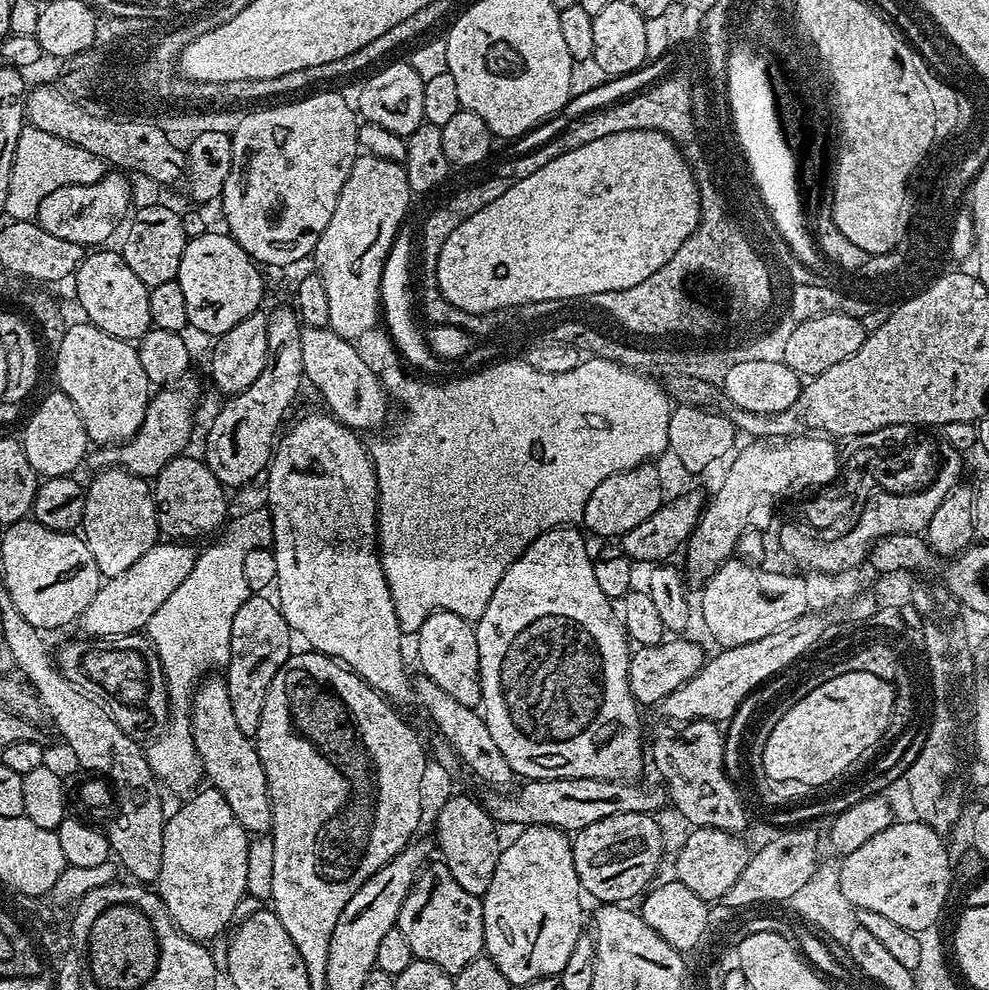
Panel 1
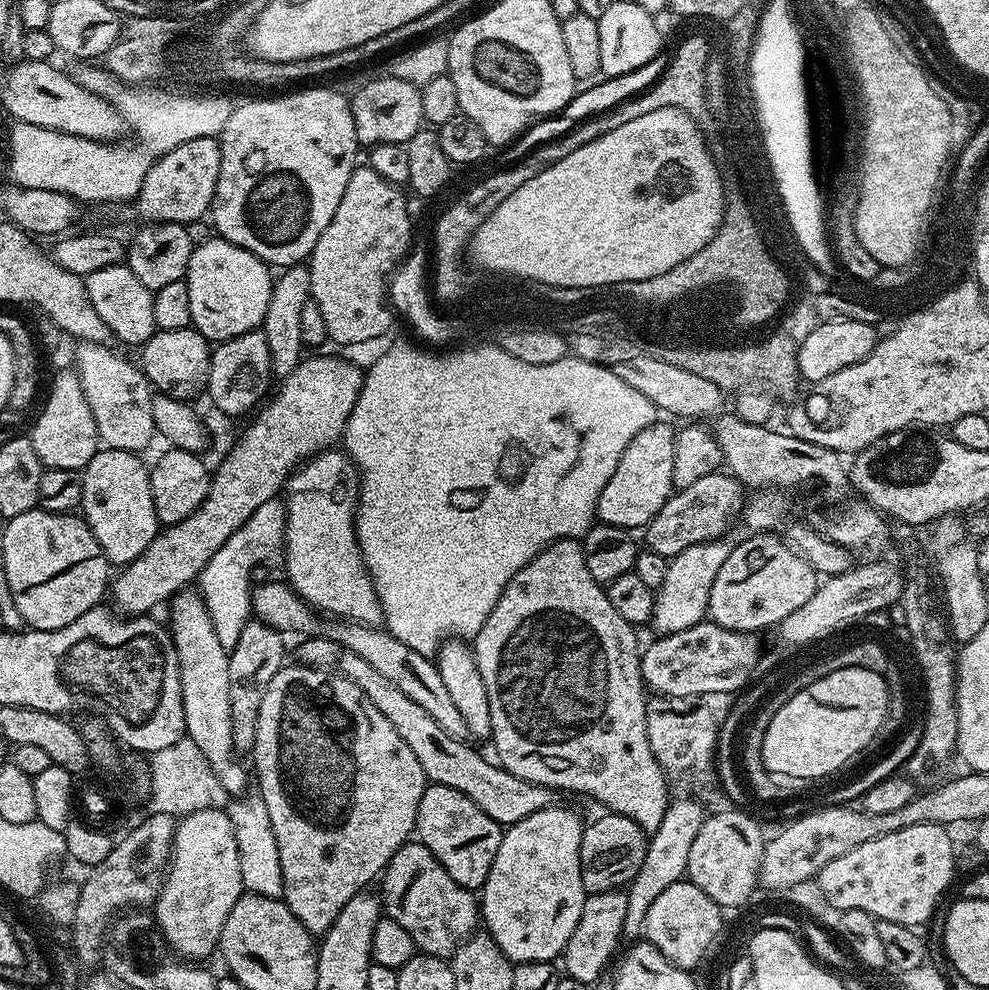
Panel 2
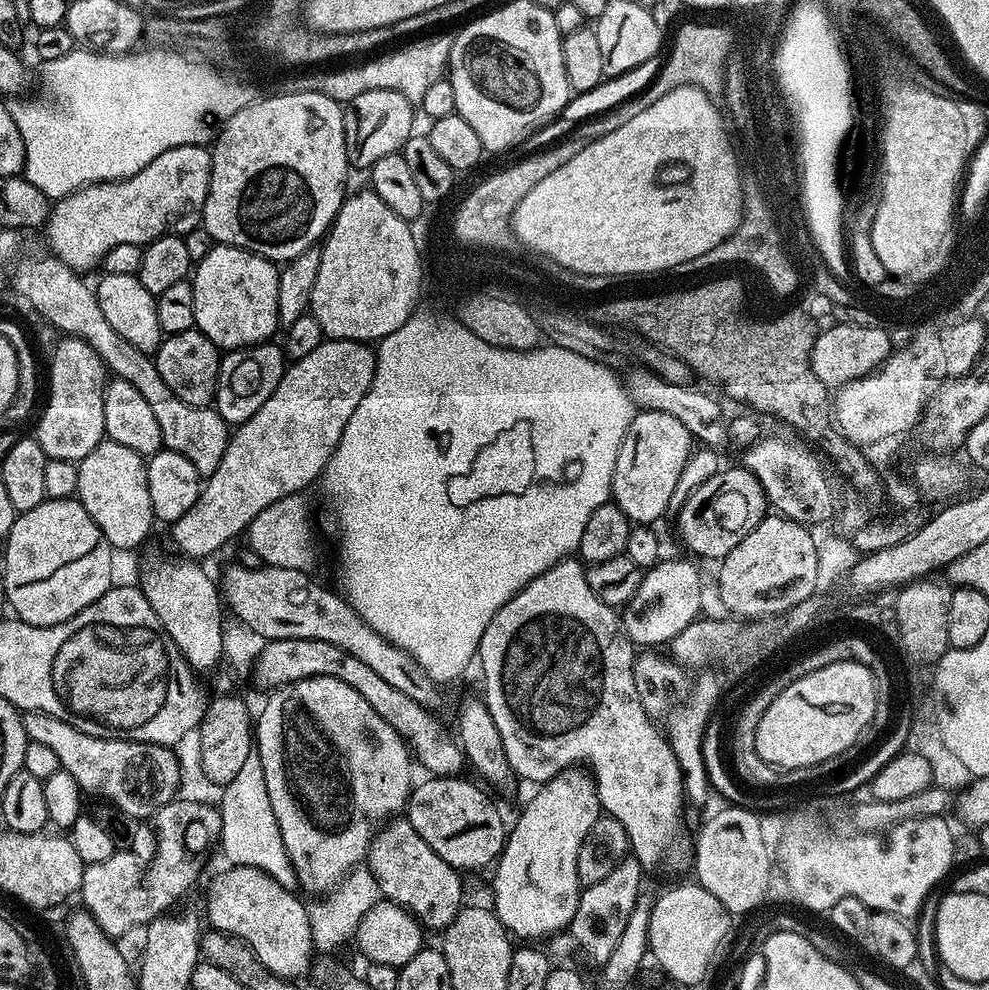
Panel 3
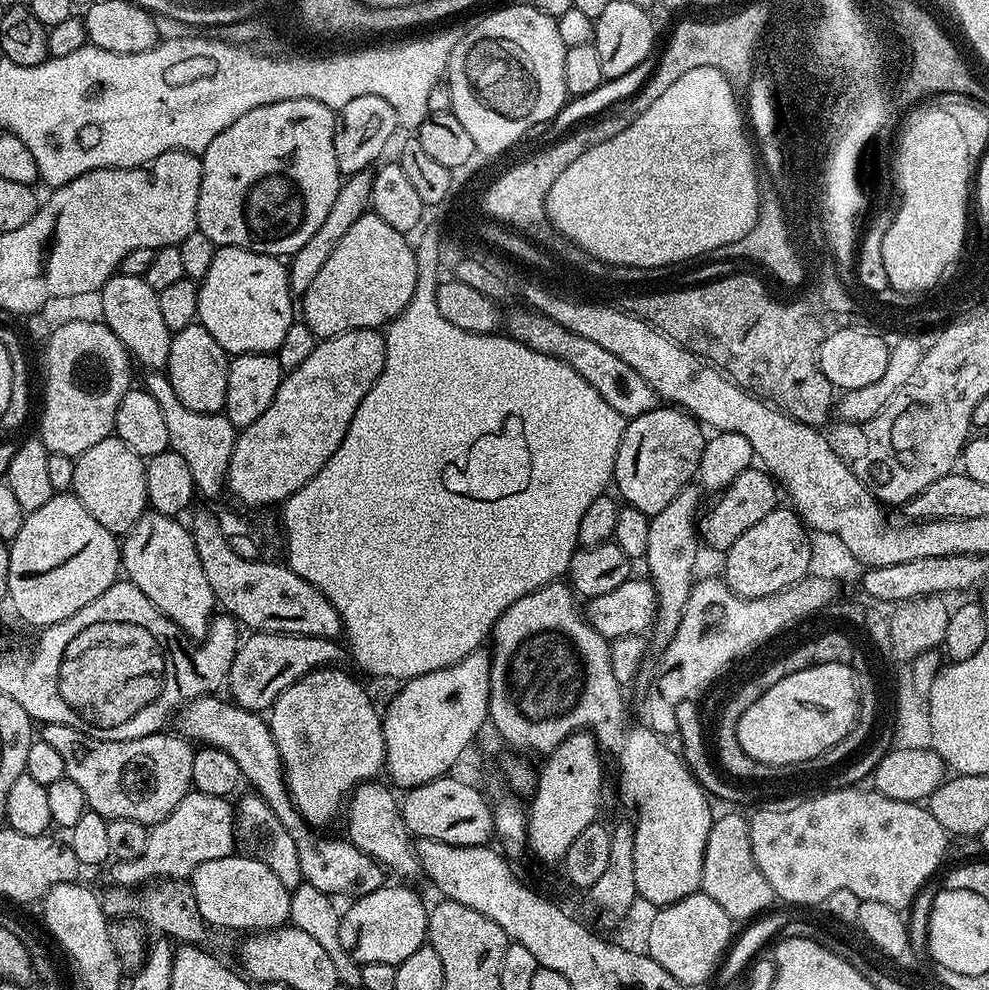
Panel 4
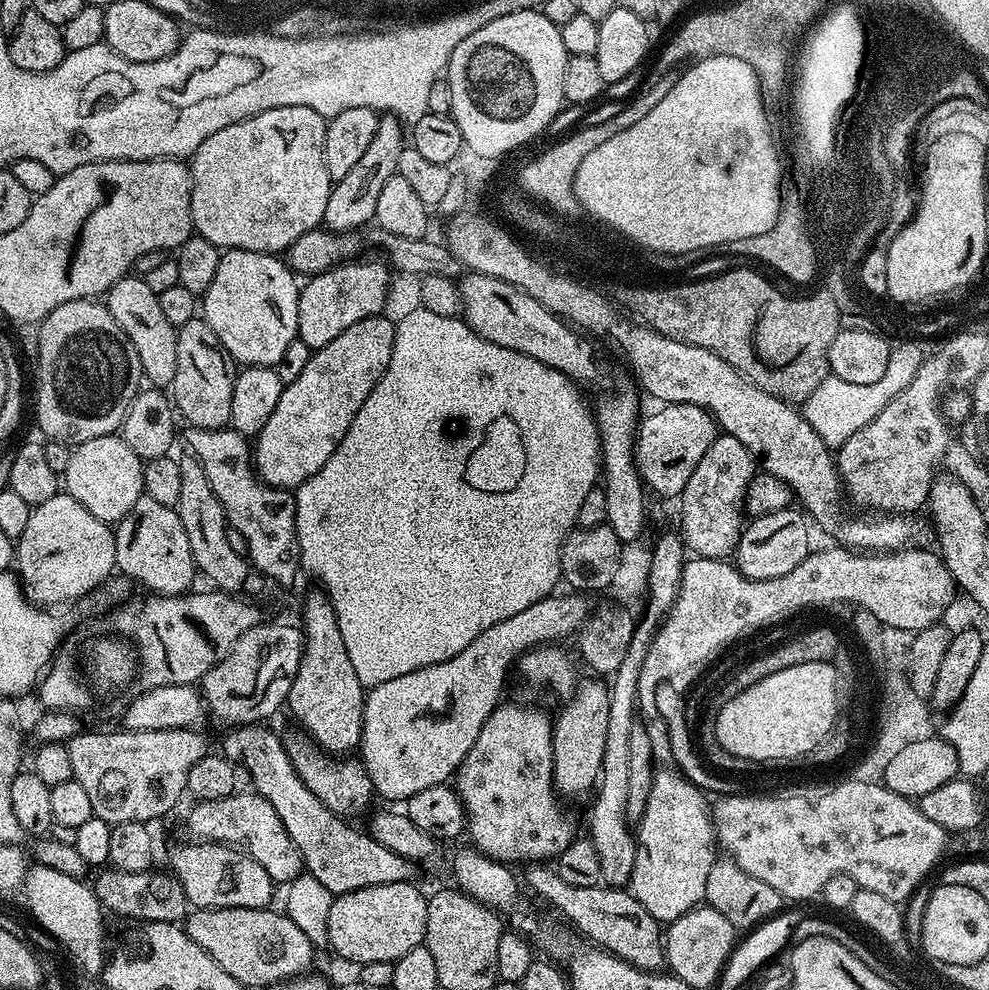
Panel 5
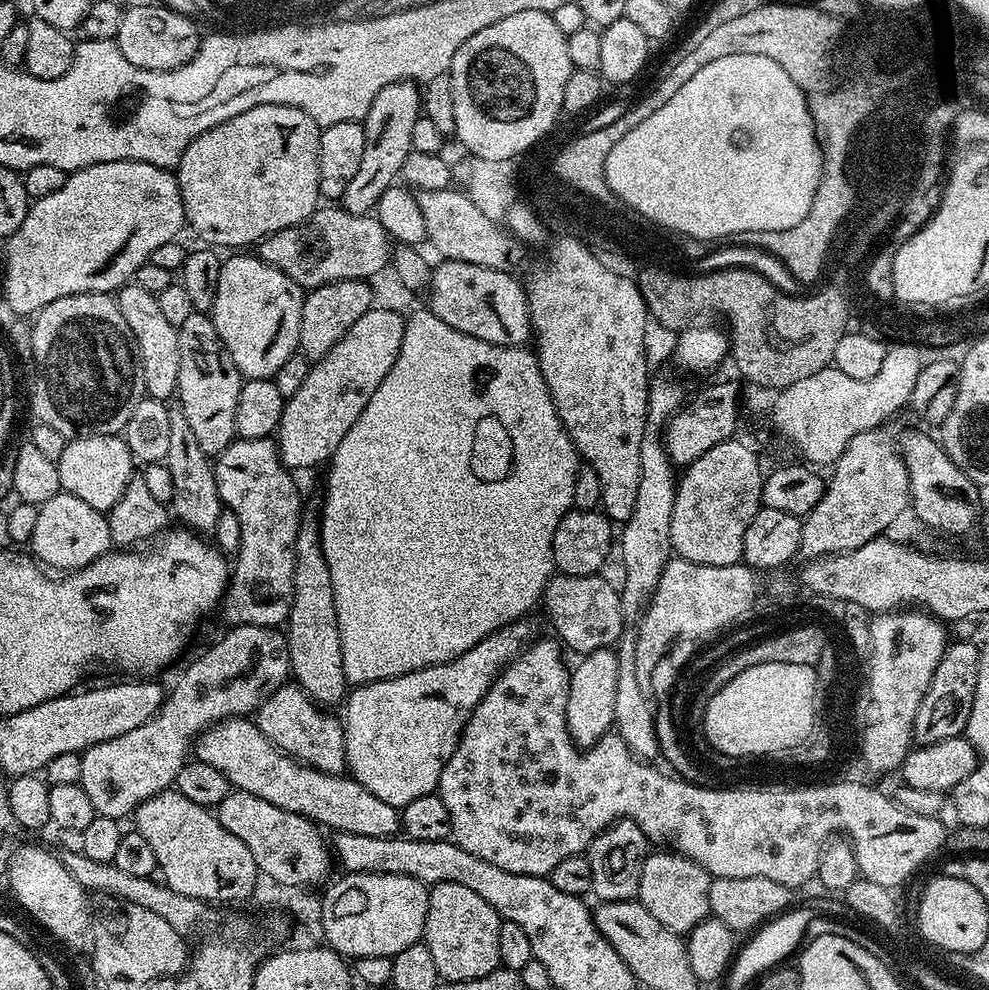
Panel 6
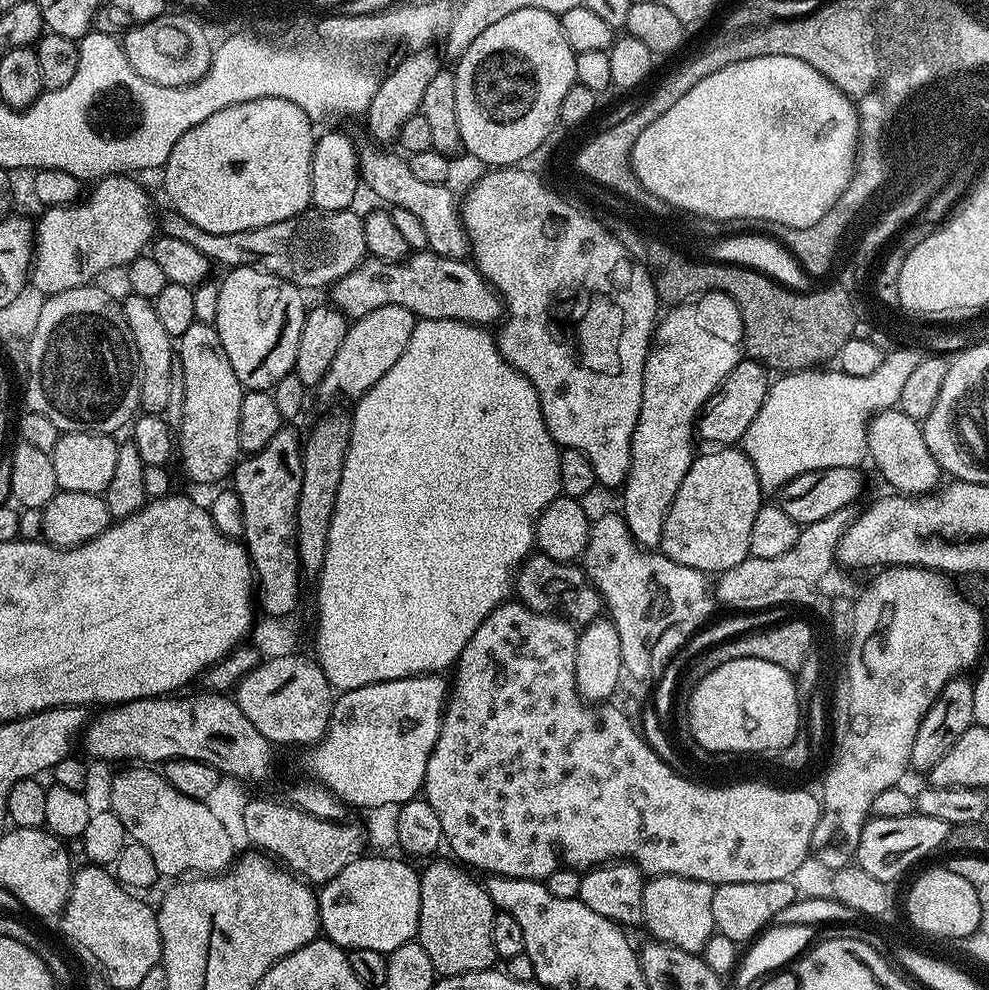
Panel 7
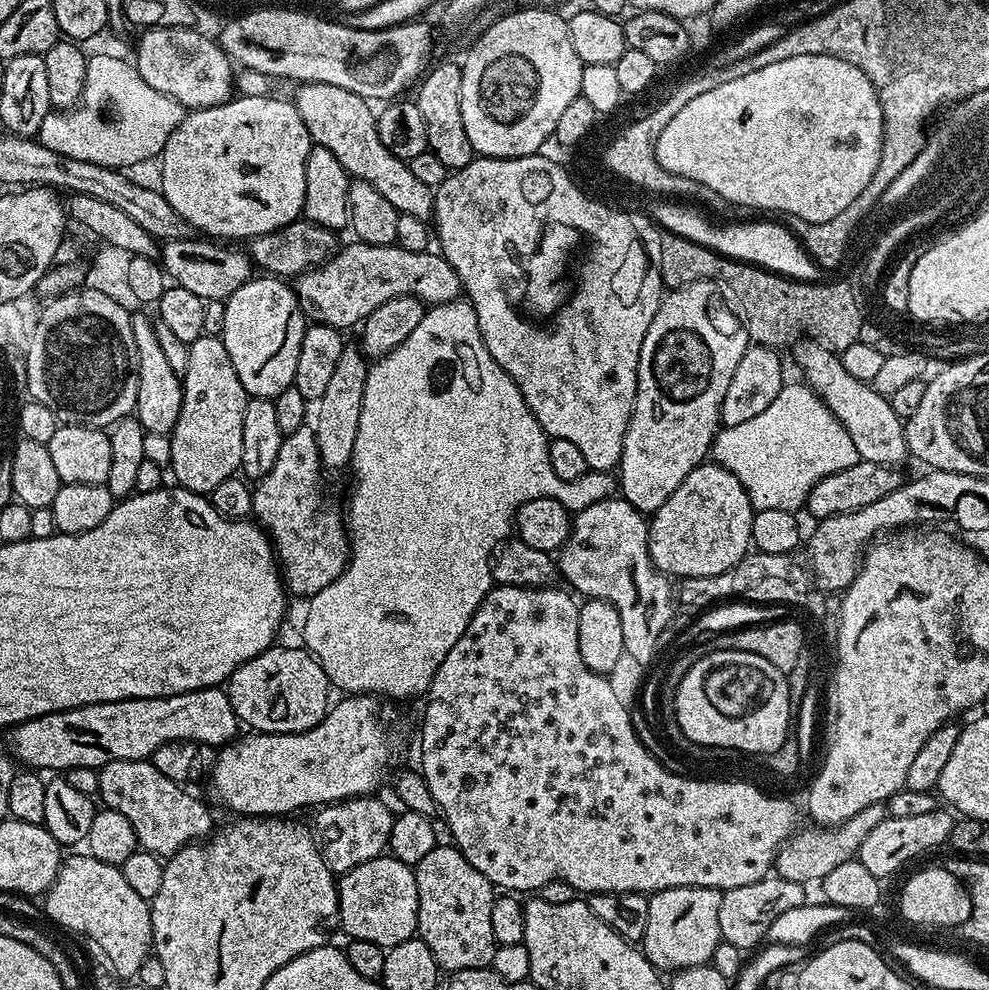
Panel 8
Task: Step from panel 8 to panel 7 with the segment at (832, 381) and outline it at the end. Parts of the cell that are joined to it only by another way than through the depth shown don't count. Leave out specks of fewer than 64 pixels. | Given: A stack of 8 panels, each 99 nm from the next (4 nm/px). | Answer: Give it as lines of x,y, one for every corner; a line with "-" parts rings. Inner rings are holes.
899,407
877,411
868,423
867,455
876,463
893,493
902,496
932,494
941,483
942,469
934,454
930,454
930,446
926,446
923,427
914,418
907,417

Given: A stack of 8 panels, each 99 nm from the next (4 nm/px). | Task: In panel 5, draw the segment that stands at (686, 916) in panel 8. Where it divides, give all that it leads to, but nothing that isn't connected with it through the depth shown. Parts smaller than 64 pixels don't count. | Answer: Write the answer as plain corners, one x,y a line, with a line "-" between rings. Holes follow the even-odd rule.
679,771
655,773
652,781
652,789
650,790
650,798
646,802
646,810
644,817
641,818
638,827
635,829
636,838
636,857
634,858
634,870
632,871
632,879
630,881
630,891
634,898
638,898
638,902
642,902
642,906
646,906
646,910
650,910
650,914
654,914
654,918
661,922
671,922
677,920
686,914
692,908
701,907
704,904
704,895
706,894
706,874
710,874
710,866
718,858
717,853
712,853
714,849
714,829
712,826
712,818
710,815
710,800
701,789
690,781
684,779

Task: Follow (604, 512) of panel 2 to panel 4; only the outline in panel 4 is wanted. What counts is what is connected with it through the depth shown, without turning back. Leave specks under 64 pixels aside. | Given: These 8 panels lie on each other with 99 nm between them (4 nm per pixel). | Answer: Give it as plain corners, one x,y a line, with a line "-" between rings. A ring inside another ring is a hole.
658,406
646,414
631,417
625,423
614,466
614,488
620,491
619,499
649,518
658,514
658,510
670,503
670,498
693,483
700,471
705,439
705,429
696,417
676,406

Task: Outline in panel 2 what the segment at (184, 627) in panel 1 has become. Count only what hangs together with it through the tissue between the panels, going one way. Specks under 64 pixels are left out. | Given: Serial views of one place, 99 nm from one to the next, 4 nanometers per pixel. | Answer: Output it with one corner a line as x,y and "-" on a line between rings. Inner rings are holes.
277,498
265,502
247,518
246,522
234,534
230,535
216,554
210,558
198,577
198,591
204,598
204,605
218,630
218,642
226,649
238,646
238,634
242,634
250,616
240,603
250,596
250,585
253,583
252,571
259,564
272,568
283,565
284,535
286,534
286,510
283,499

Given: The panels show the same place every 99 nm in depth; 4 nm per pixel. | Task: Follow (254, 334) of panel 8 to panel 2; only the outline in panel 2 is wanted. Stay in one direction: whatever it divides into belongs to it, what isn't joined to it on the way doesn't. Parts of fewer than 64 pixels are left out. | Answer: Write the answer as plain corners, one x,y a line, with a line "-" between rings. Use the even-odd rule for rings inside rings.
213,238
197,244
190,254
190,266
186,279
190,290
191,327
201,332
210,342
238,338
247,332
257,331
263,325
266,318
266,306
270,306
274,272
264,261
250,254
250,250
223,238

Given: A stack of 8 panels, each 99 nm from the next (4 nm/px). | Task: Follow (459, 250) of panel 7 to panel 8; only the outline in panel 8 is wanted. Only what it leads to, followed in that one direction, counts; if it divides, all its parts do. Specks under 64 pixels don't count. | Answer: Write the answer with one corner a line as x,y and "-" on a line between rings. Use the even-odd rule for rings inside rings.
304,82
297,88
300,89
297,90
296,96
294,95
294,103
302,122
306,122
306,130
312,136
313,145
326,146
326,150
330,150
330,154
334,154
334,158
338,158
338,162
342,162
349,177
362,182
370,182
370,186
374,186
374,190
378,190
378,194
382,194
382,198
386,198
386,202
390,202
390,206
394,206
397,212
414,214
414,218
425,222
432,220
433,189
428,188
410,171
407,162
390,154
390,150
386,150
386,146
382,146
382,138
378,138
376,129
377,113
369,101
363,100
350,90
342,90
342,86

